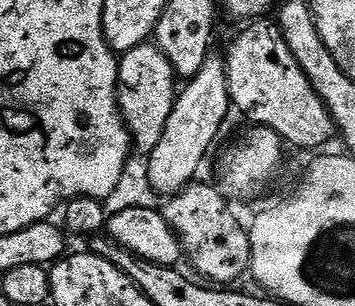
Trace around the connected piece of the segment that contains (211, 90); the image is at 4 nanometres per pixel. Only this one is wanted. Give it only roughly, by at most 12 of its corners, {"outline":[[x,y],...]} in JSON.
{"outline":[[211,55],[174,99],[146,177],[162,199],[195,180],[232,113]]}

